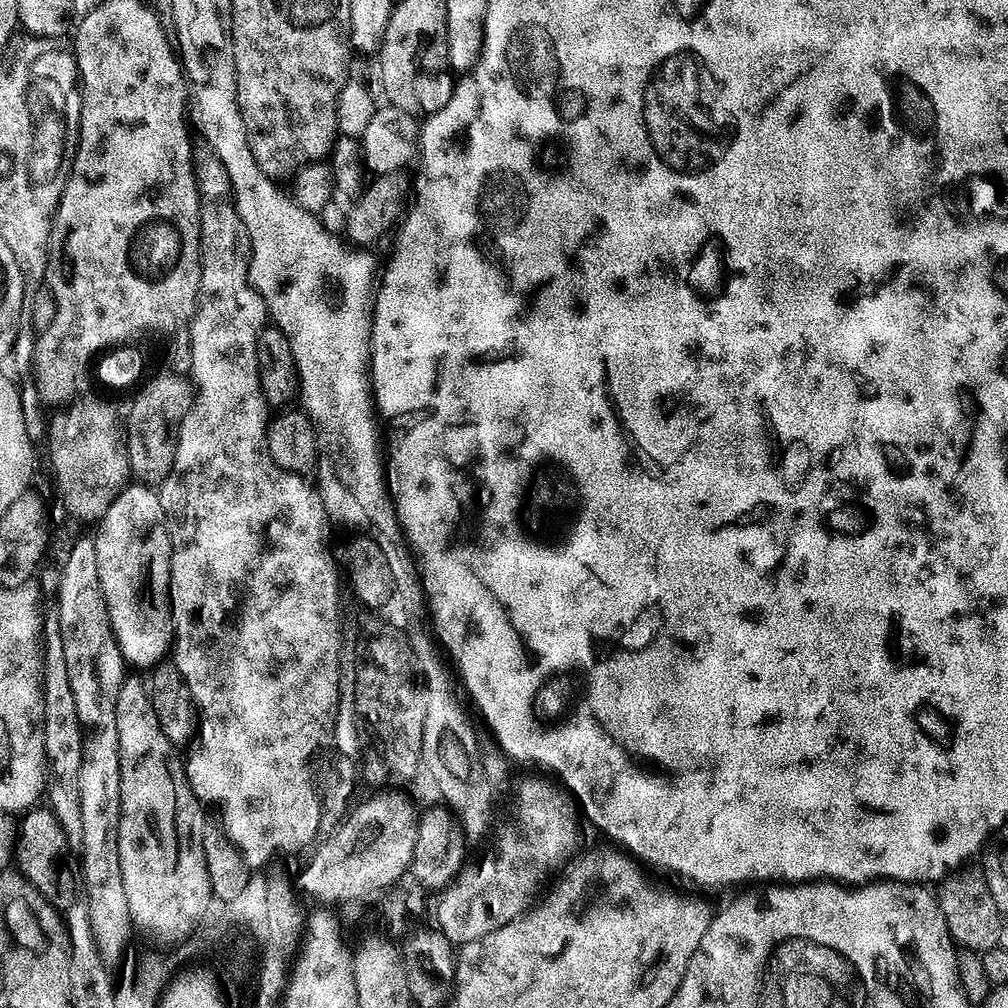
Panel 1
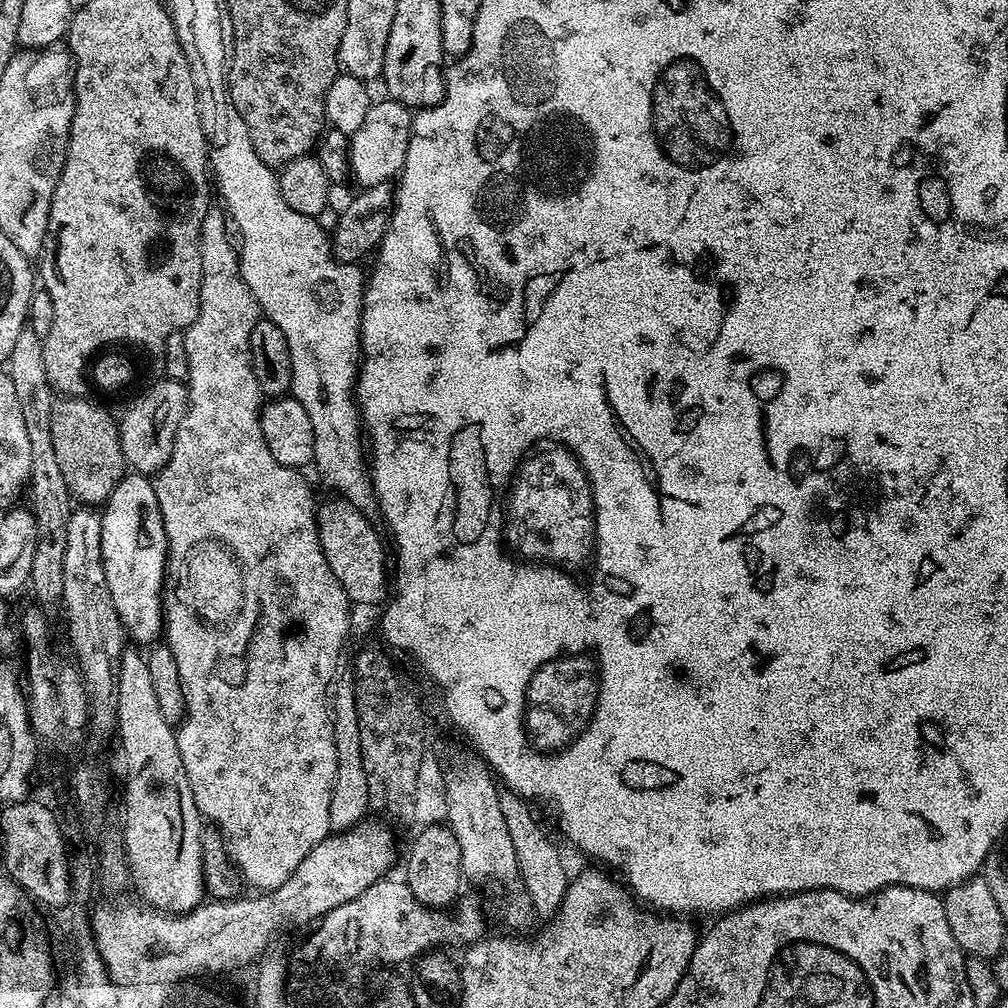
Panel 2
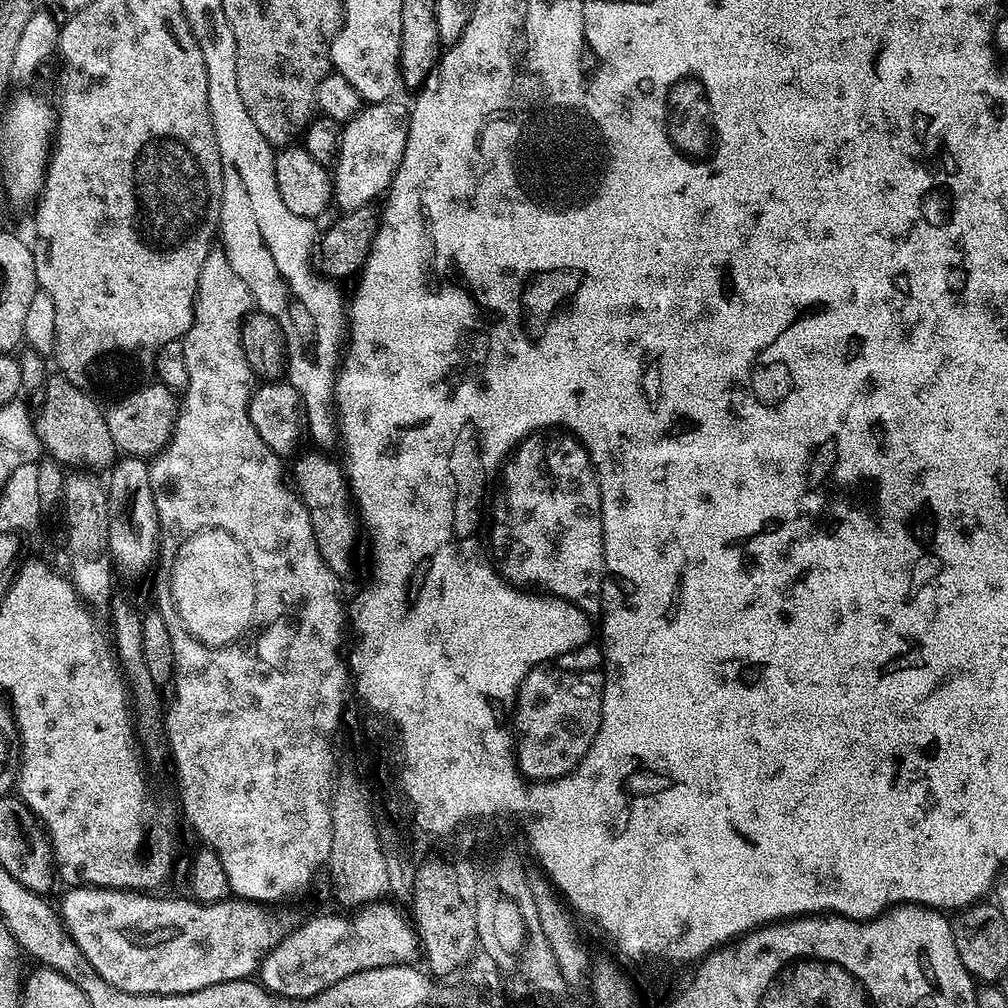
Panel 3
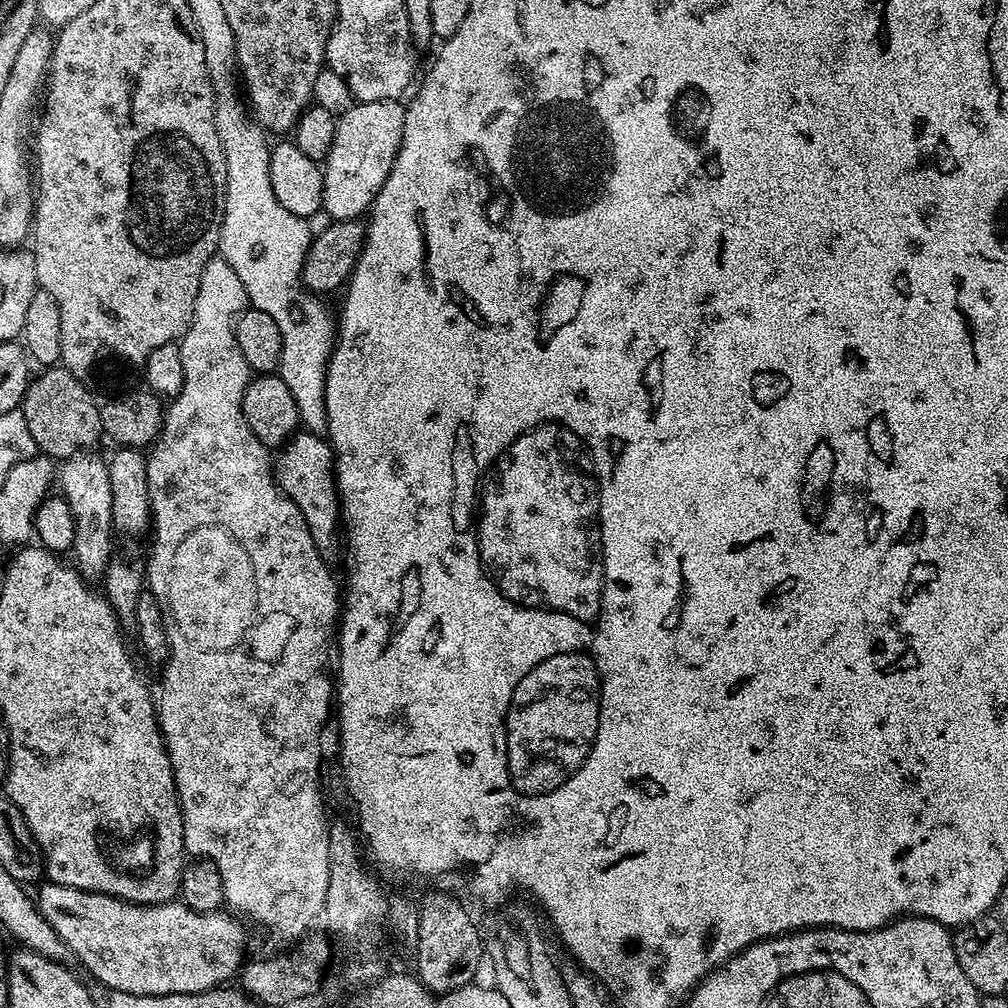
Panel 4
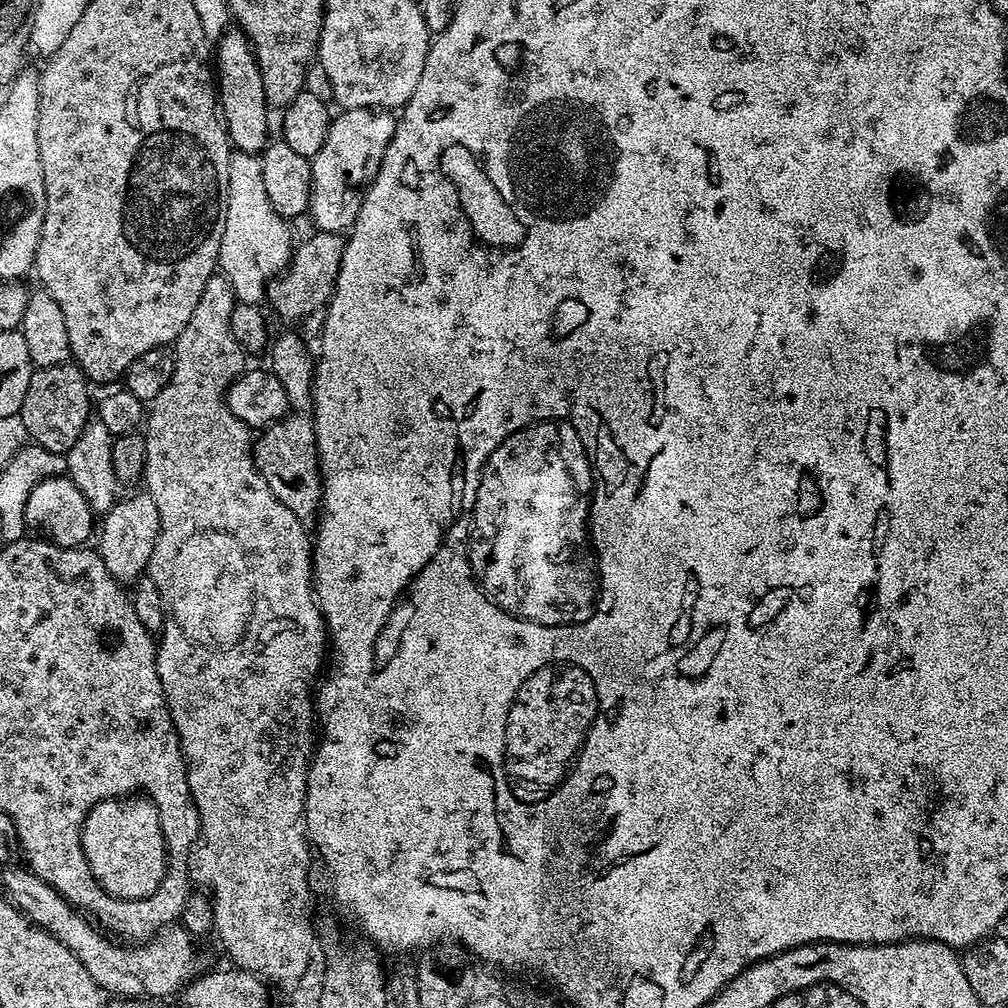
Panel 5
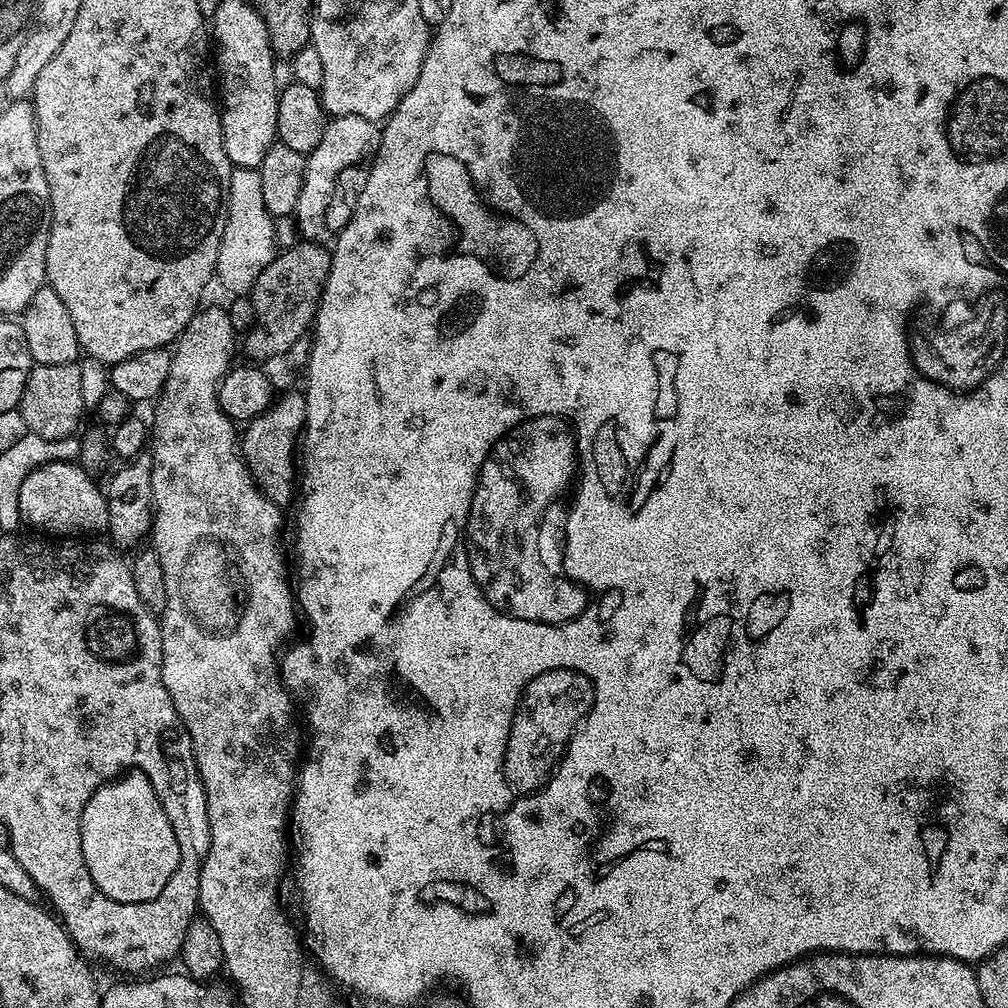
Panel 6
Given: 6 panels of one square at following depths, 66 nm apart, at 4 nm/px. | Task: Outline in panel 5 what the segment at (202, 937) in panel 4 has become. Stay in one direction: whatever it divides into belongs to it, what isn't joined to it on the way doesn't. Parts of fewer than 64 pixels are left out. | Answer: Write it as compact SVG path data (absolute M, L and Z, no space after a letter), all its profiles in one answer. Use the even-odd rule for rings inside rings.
M27 867L8 868L4 872L4 888L7 899L11 900L32 923L45 928L51 936L58 938L62 946L66 946L86 966L90 978L105 993L111 994L116 998L140 998L143 992L148 996L168 996L171 992L179 993L183 985L193 979L196 968L196 948L194 937L179 923L170 924L166 928L160 929L156 935L149 940L136 943L117 942L111 935L105 934L85 913L79 908L74 907L65 896L60 896L54 886L50 886L38 874L34 874Z

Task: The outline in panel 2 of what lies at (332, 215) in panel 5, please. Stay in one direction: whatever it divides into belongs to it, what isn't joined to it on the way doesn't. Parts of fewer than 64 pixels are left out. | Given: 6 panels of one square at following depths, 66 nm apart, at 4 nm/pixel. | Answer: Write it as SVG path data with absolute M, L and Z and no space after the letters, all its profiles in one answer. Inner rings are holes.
M391 98L377 99L372 109L366 114L362 126L351 133L348 160L350 172L357 180L360 188L369 188L379 184L387 184L393 178L399 177L406 162L406 150L412 137L413 113L404 104Z

